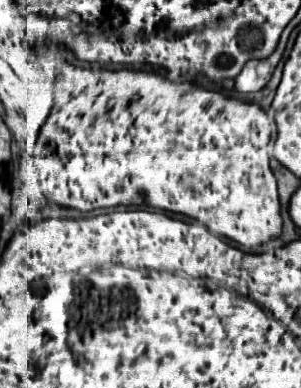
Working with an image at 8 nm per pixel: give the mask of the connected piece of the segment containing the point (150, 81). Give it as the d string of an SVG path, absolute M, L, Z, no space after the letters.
M65 62L57 70L57 80L55 80L55 90L53 90L53 106L43 124L39 140L35 144L33 158L39 168L39 184L41 184L43 194L51 202L55 202L63 208L75 208L79 212L93 212L97 208L115 208L115 206L133 206L133 204L143 206L145 204L151 208L189 216L207 228L215 228L215 234L221 234L249 250L277 240L283 232L277 178L269 166L269 158L271 158L271 118L269 118L269 114L263 108L259 108L257 104L241 102L241 100L229 98L221 92L203 90L199 84L193 84L193 82L171 82L155 72L145 72L145 70L89 70L89 68L77 68L77 66Z

